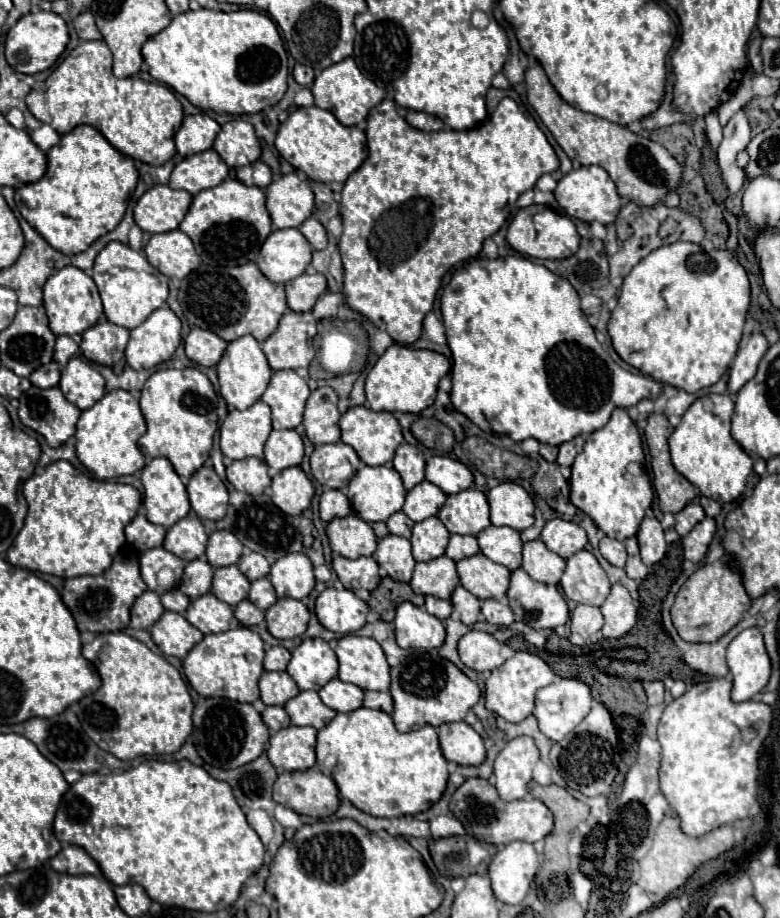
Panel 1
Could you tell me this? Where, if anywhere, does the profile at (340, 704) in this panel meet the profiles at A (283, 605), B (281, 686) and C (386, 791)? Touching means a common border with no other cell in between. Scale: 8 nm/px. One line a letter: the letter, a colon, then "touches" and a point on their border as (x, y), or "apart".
A: apart
B: apart
C: touches (349, 711)

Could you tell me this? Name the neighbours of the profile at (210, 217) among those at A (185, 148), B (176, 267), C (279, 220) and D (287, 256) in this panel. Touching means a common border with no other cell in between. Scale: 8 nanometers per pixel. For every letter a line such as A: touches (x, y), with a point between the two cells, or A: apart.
A: apart
B: touches (192, 243)
C: touches (266, 208)
D: touches (261, 244)

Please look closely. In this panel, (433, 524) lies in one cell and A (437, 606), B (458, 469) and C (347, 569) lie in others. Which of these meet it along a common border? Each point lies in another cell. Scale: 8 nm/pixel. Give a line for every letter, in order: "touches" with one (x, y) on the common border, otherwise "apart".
A: apart
B: apart
C: apart

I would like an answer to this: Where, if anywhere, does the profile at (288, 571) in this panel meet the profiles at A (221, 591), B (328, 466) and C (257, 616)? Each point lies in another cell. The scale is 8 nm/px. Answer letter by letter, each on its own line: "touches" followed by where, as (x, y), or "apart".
A: apart
B: apart
C: apart

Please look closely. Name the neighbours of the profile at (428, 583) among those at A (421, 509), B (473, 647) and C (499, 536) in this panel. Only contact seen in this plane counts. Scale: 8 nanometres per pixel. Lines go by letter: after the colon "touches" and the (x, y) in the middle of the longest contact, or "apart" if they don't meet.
A: apart
B: apart
C: apart

